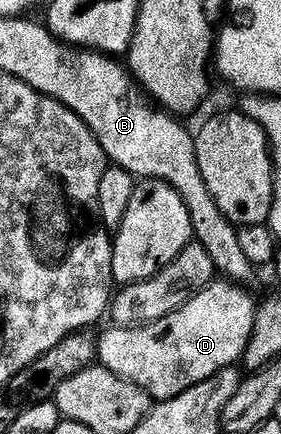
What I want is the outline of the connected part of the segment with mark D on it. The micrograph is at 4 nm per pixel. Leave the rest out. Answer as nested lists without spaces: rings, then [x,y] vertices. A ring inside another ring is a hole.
[[[224,278],[213,279],[211,284],[208,284],[201,292],[195,292],[191,298],[181,308],[175,308],[173,312],[162,317],[160,320],[154,320],[150,324],[142,324],[139,326],[108,326],[104,333],[99,333],[96,341],[96,360],[103,367],[109,368],[111,372],[116,372],[126,380],[132,380],[139,388],[143,388],[153,401],[169,400],[174,394],[178,394],[182,390],[186,390],[190,386],[194,386],[198,382],[202,382],[206,378],[220,374],[227,364],[232,364],[236,359],[245,355],[245,349],[248,347],[248,339],[251,337],[252,323],[255,320],[255,312],[257,305],[254,300],[251,300],[246,293],[243,292],[241,285],[236,282],[229,282]]]

